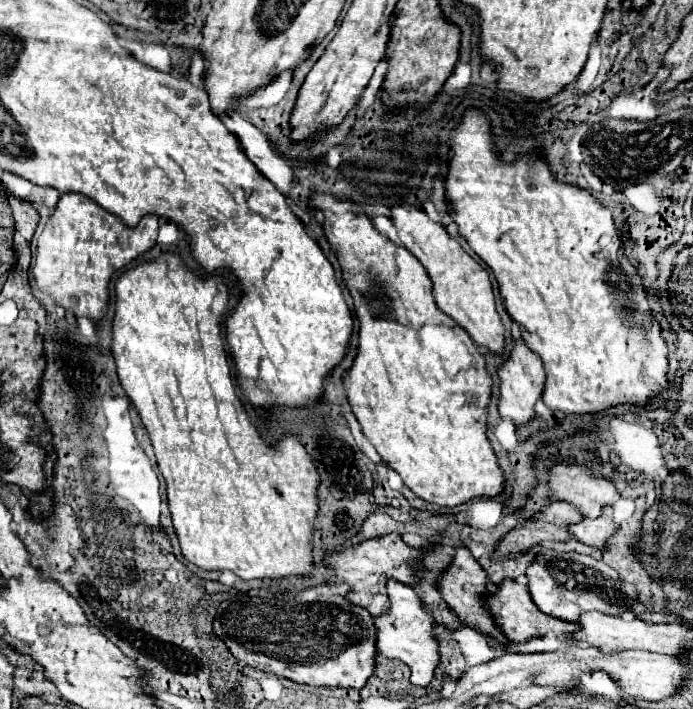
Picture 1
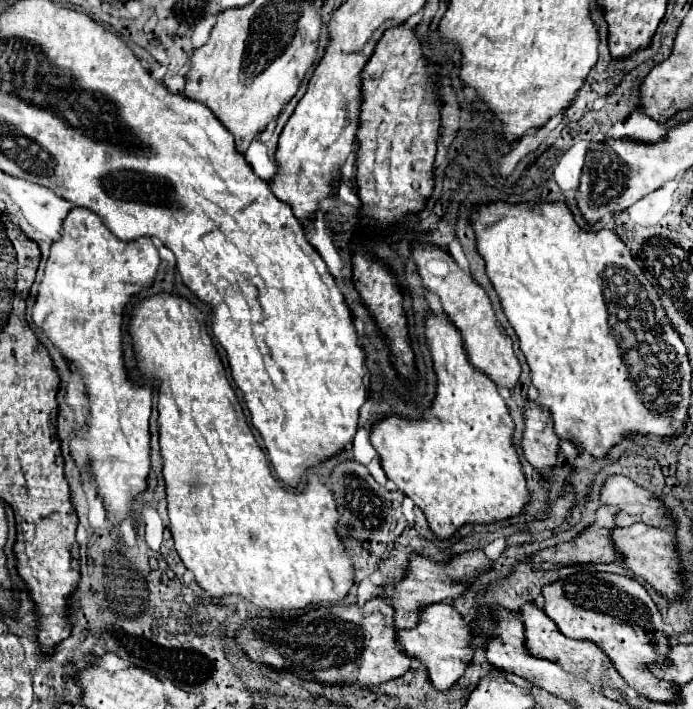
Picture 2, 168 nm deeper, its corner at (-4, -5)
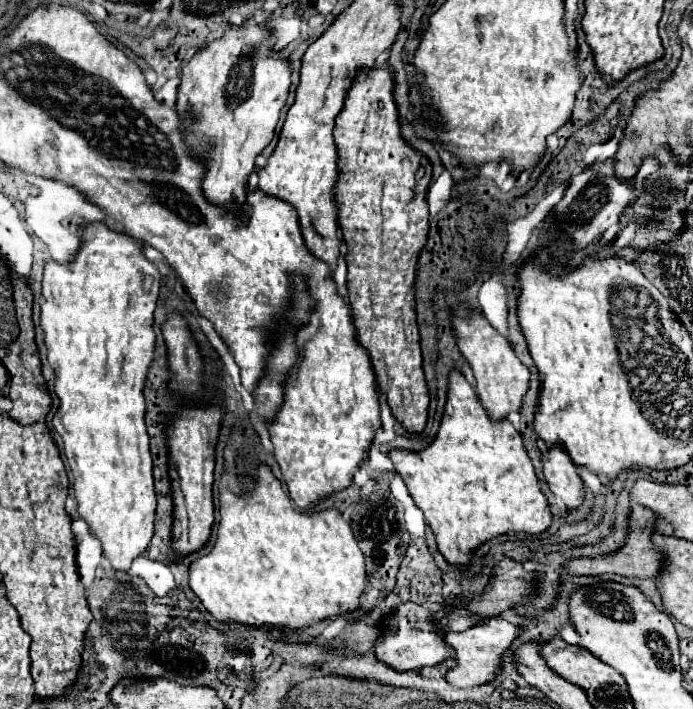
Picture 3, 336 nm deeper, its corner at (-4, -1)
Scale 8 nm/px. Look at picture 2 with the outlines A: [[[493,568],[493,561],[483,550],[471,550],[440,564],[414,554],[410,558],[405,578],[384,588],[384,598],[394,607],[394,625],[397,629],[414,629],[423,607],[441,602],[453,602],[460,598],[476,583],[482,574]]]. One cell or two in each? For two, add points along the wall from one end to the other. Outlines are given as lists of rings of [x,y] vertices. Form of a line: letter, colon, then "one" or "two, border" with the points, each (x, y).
A: one

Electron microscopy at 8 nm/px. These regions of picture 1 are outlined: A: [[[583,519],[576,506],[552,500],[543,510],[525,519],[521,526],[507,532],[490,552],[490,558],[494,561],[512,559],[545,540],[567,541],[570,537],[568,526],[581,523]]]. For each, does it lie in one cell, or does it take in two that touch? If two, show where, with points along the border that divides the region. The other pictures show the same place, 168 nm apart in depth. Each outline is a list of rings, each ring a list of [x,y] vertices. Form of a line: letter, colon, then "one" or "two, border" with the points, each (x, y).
A: one

